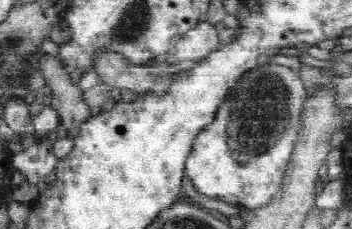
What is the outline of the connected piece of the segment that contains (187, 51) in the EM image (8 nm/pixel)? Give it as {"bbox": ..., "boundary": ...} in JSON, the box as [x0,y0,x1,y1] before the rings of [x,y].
{"bbox":[172,22,220,64],"boundary":[[[205,22],[190,29],[176,44],[172,57],[181,64],[202,60],[210,54],[210,48],[218,48],[220,40],[214,25]]]}

